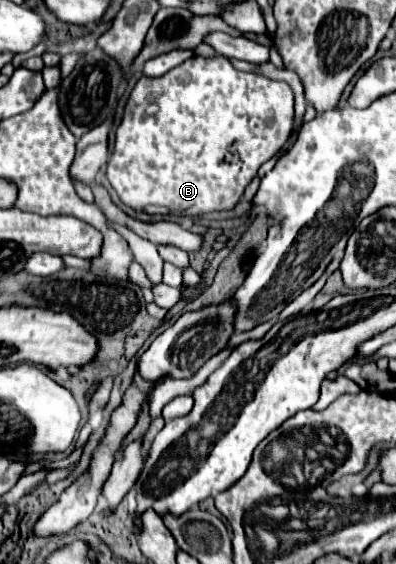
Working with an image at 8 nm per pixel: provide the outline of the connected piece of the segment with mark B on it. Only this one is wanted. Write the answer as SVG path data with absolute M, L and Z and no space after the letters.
M193 55L161 77L151 79L143 75L139 79L115 131L115 147L109 153L105 175L121 203L135 211L149 215L169 215L169 207L171 215L231 211L257 175L257 169L289 139L293 129L293 103L293 89L285 81L237 71L225 57L205 59Z

